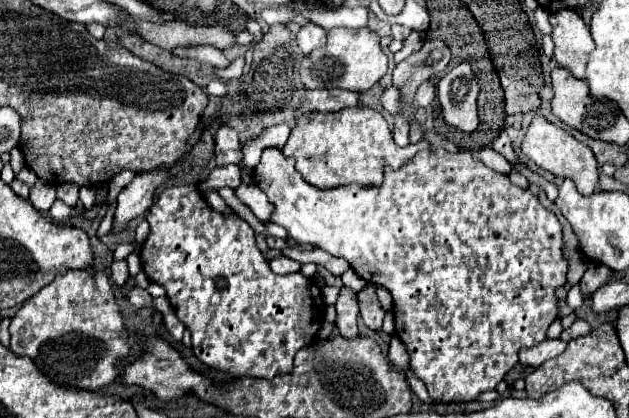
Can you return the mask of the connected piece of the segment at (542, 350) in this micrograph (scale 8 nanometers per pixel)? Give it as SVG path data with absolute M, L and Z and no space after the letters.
M548 339L540 345L534 345L530 349L524 349L518 353L518 359L522 365L530 365L530 367L538 367L542 365L544 361L560 355L562 351L566 349L566 343L560 341L560 339Z

